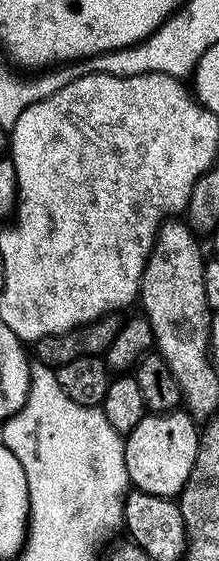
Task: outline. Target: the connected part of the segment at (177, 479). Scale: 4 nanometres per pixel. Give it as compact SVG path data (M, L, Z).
M181 409L172 410L169 414L147 413L140 424L125 435L124 464L133 489L161 498L181 495L198 455L200 430L194 425L195 419Z

